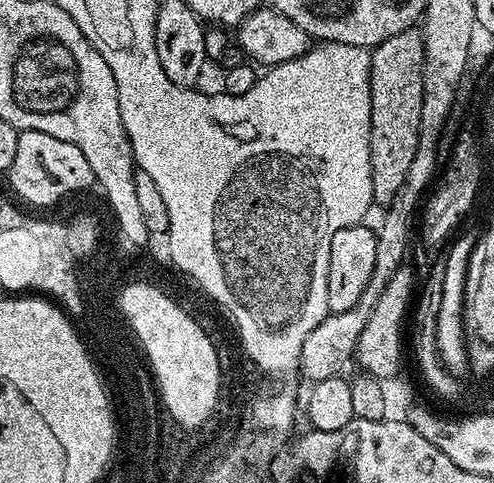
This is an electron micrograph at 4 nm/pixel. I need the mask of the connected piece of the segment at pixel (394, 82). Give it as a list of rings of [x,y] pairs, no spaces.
[[[409,30],[386,38],[378,47],[371,49],[370,62],[370,186],[372,198],[377,205],[386,206],[398,194],[398,186],[406,178],[411,163],[414,162],[414,150],[418,144],[420,114],[422,112],[422,70],[424,69],[424,38],[419,31]]]

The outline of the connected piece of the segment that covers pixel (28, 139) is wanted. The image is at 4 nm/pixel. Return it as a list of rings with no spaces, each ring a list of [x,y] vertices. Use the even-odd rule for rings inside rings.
[[[38,130],[20,133],[14,166],[10,166],[6,180],[12,183],[13,190],[26,203],[37,204],[40,208],[48,208],[71,192],[84,192],[96,184],[90,162],[86,162],[86,157],[82,150],[78,150],[78,146],[62,142],[62,138],[54,138],[51,134],[42,134]]]

